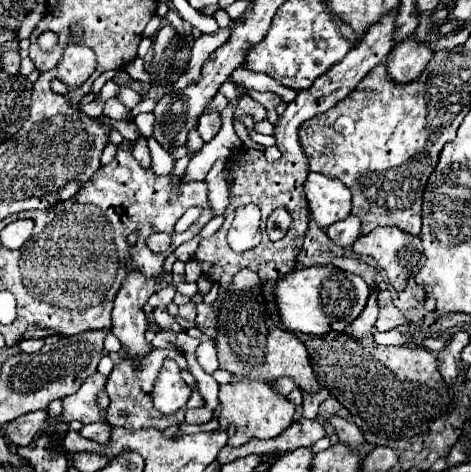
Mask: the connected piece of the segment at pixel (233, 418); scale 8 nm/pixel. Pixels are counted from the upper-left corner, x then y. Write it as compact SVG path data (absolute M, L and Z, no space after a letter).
M236 379L230 385L220 385L218 399L222 405L222 411L218 415L220 429L224 431L230 431L230 427L234 429L232 437L228 437L228 445L232 447L240 447L248 443L252 437L274 439L292 425L294 405L286 397L278 395L272 389L272 385L262 385L262 381L238 381Z

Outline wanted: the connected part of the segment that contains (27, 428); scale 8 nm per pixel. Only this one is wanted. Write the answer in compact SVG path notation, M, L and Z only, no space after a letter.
M48 409L21 415L7 424L4 437L16 445L30 445L32 439L36 437L36 433L40 433L44 429L46 417L48 417Z

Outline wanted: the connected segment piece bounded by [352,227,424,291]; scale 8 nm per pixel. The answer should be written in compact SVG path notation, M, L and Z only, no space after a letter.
M378 227L374 229L370 235L362 235L356 239L356 243L352 245L354 253L358 255L368 255L372 257L380 269L386 271L392 287L396 291L402 291L406 287L406 281L410 277L414 277L422 263L424 263L424 253L422 253L422 241L406 231L400 231L400 229L394 229L394 227Z

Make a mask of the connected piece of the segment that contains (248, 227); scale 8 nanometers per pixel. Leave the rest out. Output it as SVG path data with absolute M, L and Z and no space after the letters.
M256 205L236 207L236 217L228 229L228 245L234 251L248 251L260 243L260 209Z

